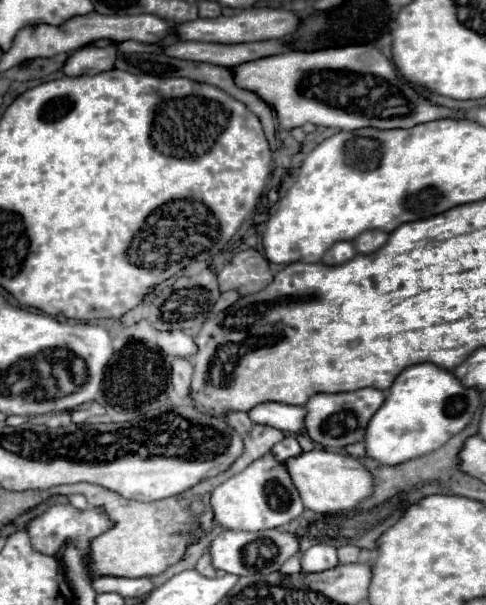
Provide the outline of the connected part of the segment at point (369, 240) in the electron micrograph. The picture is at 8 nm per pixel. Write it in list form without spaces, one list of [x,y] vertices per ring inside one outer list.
[[[374,229],[374,231],[364,231],[360,237],[356,237],[356,239],[352,241],[352,245],[354,245],[356,253],[368,255],[368,253],[378,251],[386,241],[388,241],[388,235],[386,235],[384,231]]]

